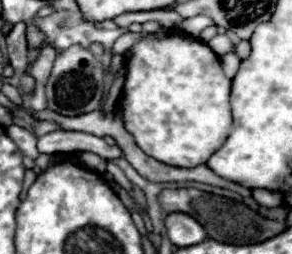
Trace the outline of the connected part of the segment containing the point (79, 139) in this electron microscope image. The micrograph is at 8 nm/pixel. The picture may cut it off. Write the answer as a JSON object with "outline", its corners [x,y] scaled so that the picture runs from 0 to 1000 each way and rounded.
{"outline":[[[195,508],[182,524],[134,539],[127,587],[134,602],[161,602],[161,610],[312,594],[366,634],[414,618],[414,587],[401,571],[366,571],[346,539],[325,539],[305,524],[264,524],[264,516],[216,516],[216,508]]]}

